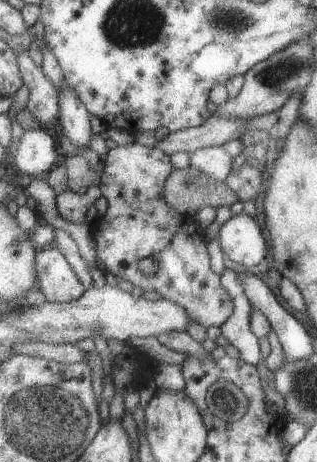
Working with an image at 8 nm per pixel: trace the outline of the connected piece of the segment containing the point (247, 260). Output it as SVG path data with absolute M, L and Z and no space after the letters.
M244 213L233 215L219 226L219 246L236 264L252 270L262 258L268 256L268 246L256 220Z

